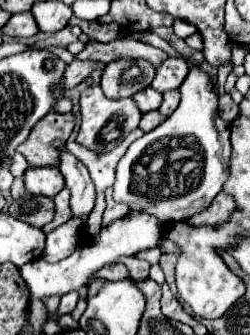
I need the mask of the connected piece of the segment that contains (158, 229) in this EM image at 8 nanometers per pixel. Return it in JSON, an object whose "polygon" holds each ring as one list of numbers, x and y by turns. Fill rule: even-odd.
{"polygon":[[130,212,124,218,102,228,102,232,96,238,92,238,88,244,86,242,80,244,62,262,50,264,44,260,32,260,32,262,24,264,20,268,20,274,22,274,22,278,30,290,30,302,32,300,44,300,48,296,64,296,72,290,86,286,90,282,90,278,94,276,94,272,98,272,100,268,114,264,124,256,136,256,142,250,158,248,158,244,162,240,162,226,164,226,164,222,160,222,158,218,152,218,152,214]]}

